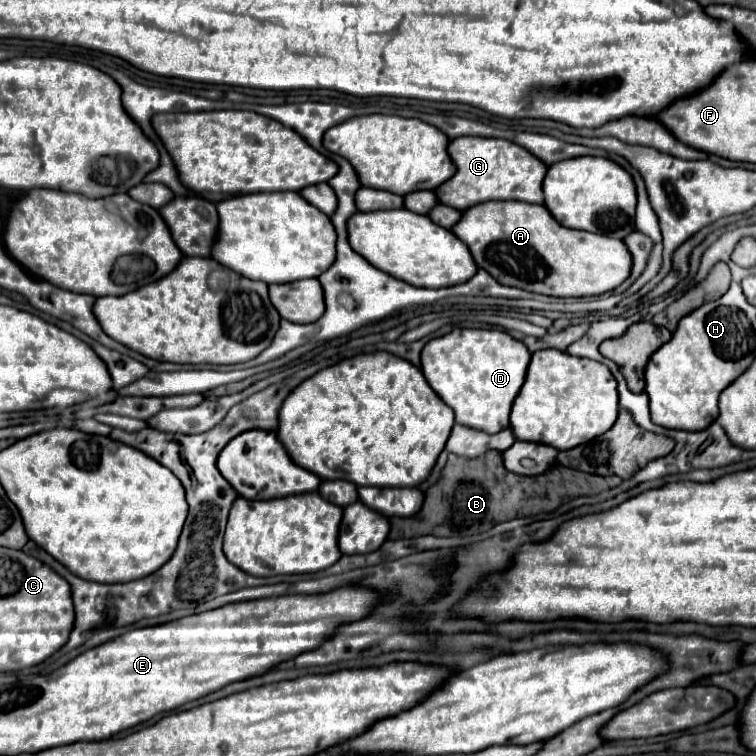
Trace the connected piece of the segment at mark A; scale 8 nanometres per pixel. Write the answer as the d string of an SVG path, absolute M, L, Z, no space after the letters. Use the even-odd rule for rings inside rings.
M483 202L461 212L459 222L451 232L469 246L477 268L487 270L497 282L505 286L523 288L547 296L597 296L597 294L567 294L567 292L609 292L617 288L631 272L631 254L621 240L605 238L603 234L563 228L547 208L527 202Z

